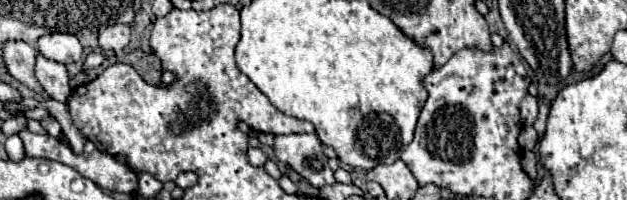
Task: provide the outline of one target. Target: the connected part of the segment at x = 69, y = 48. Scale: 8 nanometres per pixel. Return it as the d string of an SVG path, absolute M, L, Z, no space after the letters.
M51 33L37 41L37 49L43 57L49 57L51 61L69 65L81 59L83 47L71 33Z

